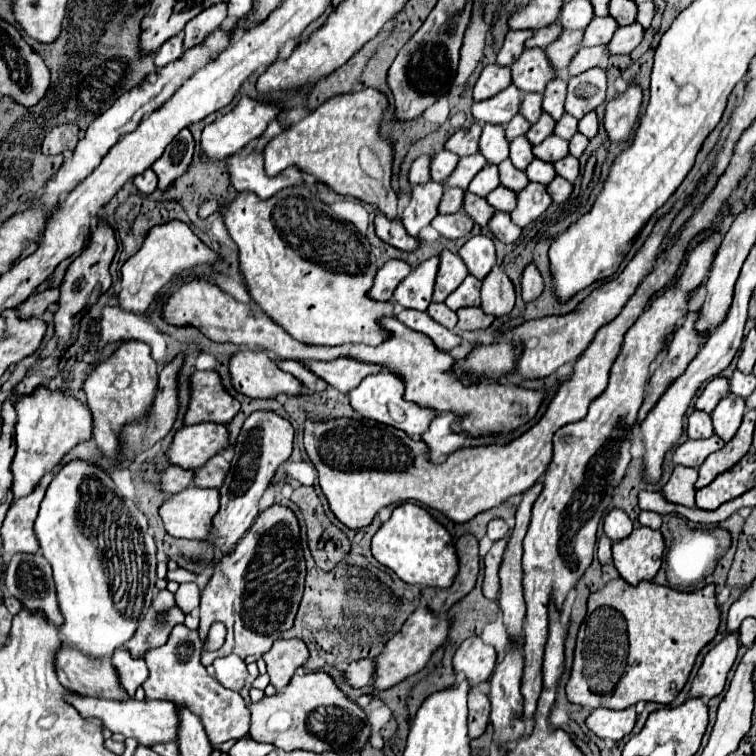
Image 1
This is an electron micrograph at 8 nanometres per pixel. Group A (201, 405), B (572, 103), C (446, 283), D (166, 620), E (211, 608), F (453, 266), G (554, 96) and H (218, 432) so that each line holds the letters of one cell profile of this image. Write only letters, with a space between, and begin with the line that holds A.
A
B
C F
D
E
G
H

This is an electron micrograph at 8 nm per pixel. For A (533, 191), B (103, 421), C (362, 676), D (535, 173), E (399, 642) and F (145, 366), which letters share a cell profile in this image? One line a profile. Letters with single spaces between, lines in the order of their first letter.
A
B F
C
D
E

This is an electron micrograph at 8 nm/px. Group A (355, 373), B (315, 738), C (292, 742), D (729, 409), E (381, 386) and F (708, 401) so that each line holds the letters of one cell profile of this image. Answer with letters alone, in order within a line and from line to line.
A
B C
D
E
F

